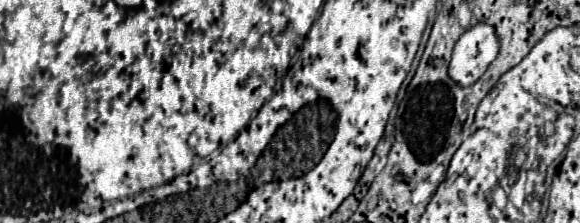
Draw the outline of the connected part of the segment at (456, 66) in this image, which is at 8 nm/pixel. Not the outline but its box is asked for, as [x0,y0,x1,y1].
[448,23,500,87]

